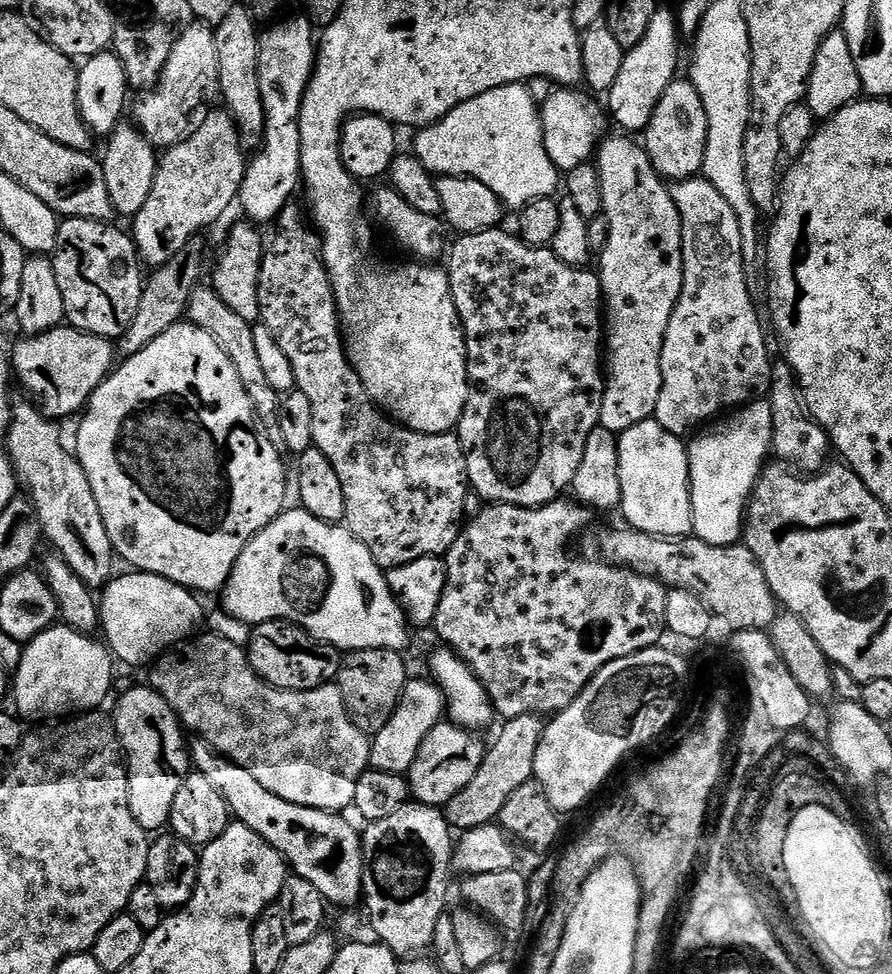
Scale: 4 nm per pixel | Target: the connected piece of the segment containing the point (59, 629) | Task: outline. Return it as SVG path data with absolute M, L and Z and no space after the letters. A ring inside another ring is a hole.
M53 626L45 632L39 632L33 640L23 645L24 653L20 665L14 669L14 700L16 696L15 711L25 721L28 719L36 720L32 722L55 722L77 714L87 714L101 707L100 703L107 698L108 691L110 694L114 688L114 673L112 674L114 657L99 639L98 641L92 639L96 638L76 632L67 626Z

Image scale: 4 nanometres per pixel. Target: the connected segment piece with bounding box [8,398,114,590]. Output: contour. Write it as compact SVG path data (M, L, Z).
M13 399L12 425L8 427L8 456L16 472L19 487L26 491L27 499L36 507L43 535L53 544L55 551L93 590L103 589L112 579L114 553L110 534L102 522L94 490L86 478L86 470L80 461L64 445L57 421L40 413L31 399Z

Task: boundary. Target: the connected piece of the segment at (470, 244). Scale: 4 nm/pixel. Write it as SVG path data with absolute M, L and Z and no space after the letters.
M491 228L485 232L470 232L460 234L455 237L456 241L451 241L450 247L446 252L446 271L448 273L448 281L450 282L450 290L454 298L454 306L458 310L458 318L460 324L464 327L464 341L466 342L466 350L468 351L468 397L466 398L466 410L460 419L458 435L460 445L464 451L466 458L466 470L468 471L468 482L473 493L476 492L488 504L513 504L514 506L522 506L523 508L541 508L550 502L561 499L571 489L574 482L574 474L578 474L578 466L582 466L582 454L586 451L586 438L590 438L592 431L597 428L600 423L600 411L602 410L602 402L604 401L604 381L605 373L602 371L602 293L600 290L600 277L595 271L588 268L575 268L566 262L562 262L562 258L558 258L551 247L535 248L520 239L519 235L504 232L500 228Z

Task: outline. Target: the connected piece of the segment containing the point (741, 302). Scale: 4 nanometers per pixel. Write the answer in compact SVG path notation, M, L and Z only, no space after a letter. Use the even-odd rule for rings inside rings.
M703 178L677 180L670 191L674 206L678 206L684 231L684 281L682 294L674 306L674 314L670 314L666 338L662 342L660 365L664 389L662 394L658 394L654 419L670 430L670 434L684 438L695 433L703 420L711 421L729 410L739 410L753 400L761 399L772 387L774 357L768 353L768 340L764 337L764 324L756 309L759 308L757 301L750 298L750 290L746 286L742 230L738 226L738 218L734 218L734 210L730 210L730 202L726 202L726 198L714 190L712 183Z

